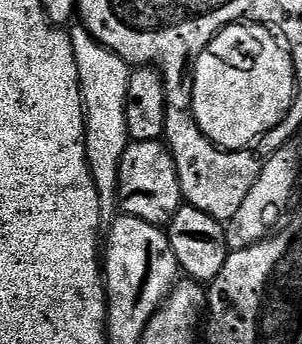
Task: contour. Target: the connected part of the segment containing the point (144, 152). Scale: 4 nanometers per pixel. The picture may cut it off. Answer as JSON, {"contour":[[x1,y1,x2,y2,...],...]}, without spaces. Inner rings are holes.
{"contour":[[132,140,125,155,121,155,118,208,128,217,136,217,150,225,167,227,184,204,181,183,177,179,177,163,173,163,171,150,162,140]]}

